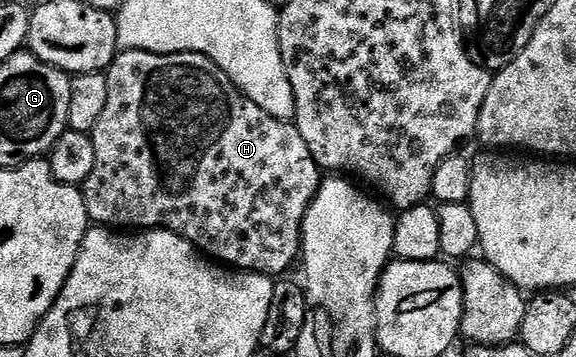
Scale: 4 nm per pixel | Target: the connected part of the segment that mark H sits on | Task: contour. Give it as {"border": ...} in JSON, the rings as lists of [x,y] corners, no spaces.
{"border":[[[121,50],[114,55],[112,64],[107,69],[107,104],[91,129],[95,146],[95,166],[83,185],[85,209],[90,221],[97,226],[112,226],[117,230],[144,230],[146,228],[167,228],[190,240],[204,255],[230,268],[246,272],[263,272],[274,274],[280,268],[296,261],[301,246],[301,219],[309,209],[317,185],[323,176],[317,163],[313,161],[307,142],[303,142],[303,134],[299,134],[296,123],[280,120],[267,110],[255,106],[251,98],[247,98],[229,81],[227,74],[211,58],[198,52],[144,52],[144,50]]]}

